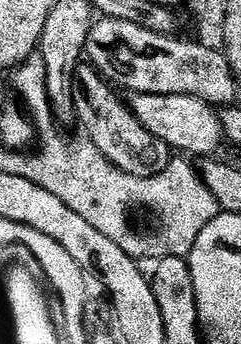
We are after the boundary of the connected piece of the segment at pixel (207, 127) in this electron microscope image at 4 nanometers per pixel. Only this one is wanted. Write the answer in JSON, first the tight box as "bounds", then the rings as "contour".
{"bounds":[127,92,223,158],"contour":[[[131,92],[127,96],[130,112],[155,138],[161,139],[170,150],[177,148],[181,152],[190,152],[196,158],[209,158],[220,144],[223,144],[223,133],[220,117],[215,113],[214,105],[187,94],[143,94]]]}

